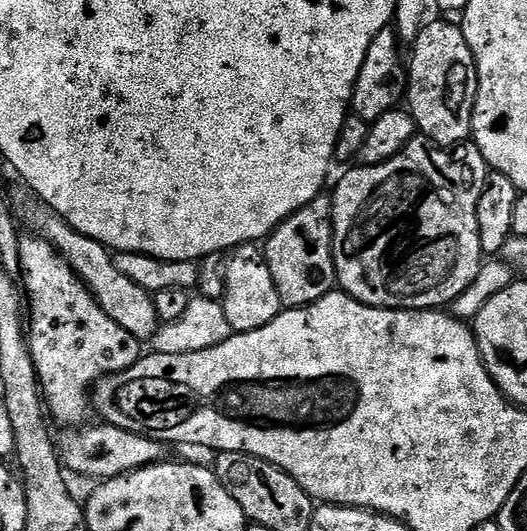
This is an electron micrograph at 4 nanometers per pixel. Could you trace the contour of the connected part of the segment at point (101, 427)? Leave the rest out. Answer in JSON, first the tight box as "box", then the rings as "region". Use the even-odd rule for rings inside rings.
{"box":[59,422,166,482],"region":[[[100,422],[97,425],[97,428],[88,426],[83,430],[64,430],[61,436],[59,433],[60,462],[69,473],[77,472],[80,476],[89,476],[92,482],[103,482],[139,468],[149,468],[165,459],[166,448],[160,441],[122,430],[113,424]]]}

